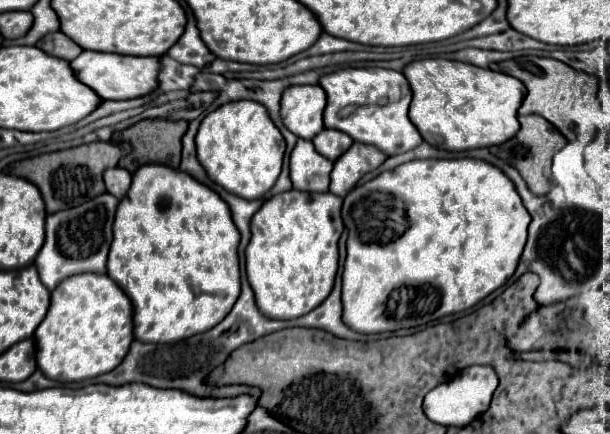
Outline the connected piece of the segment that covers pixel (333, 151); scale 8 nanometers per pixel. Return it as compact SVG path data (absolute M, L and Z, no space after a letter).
M322 130L318 136L312 138L314 148L328 160L336 160L338 156L342 156L350 146L352 146L352 138L338 132L338 130Z

